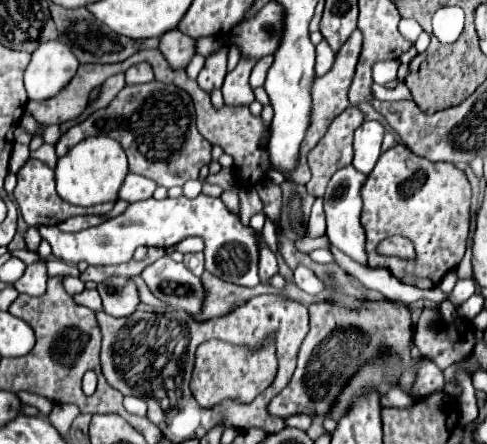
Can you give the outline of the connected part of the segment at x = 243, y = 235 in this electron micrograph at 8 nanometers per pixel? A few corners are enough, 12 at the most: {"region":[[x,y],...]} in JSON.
{"region":[[218,197],[145,199],[77,233],[41,227],[69,263],[205,241],[205,269],[255,287],[261,233]]}

